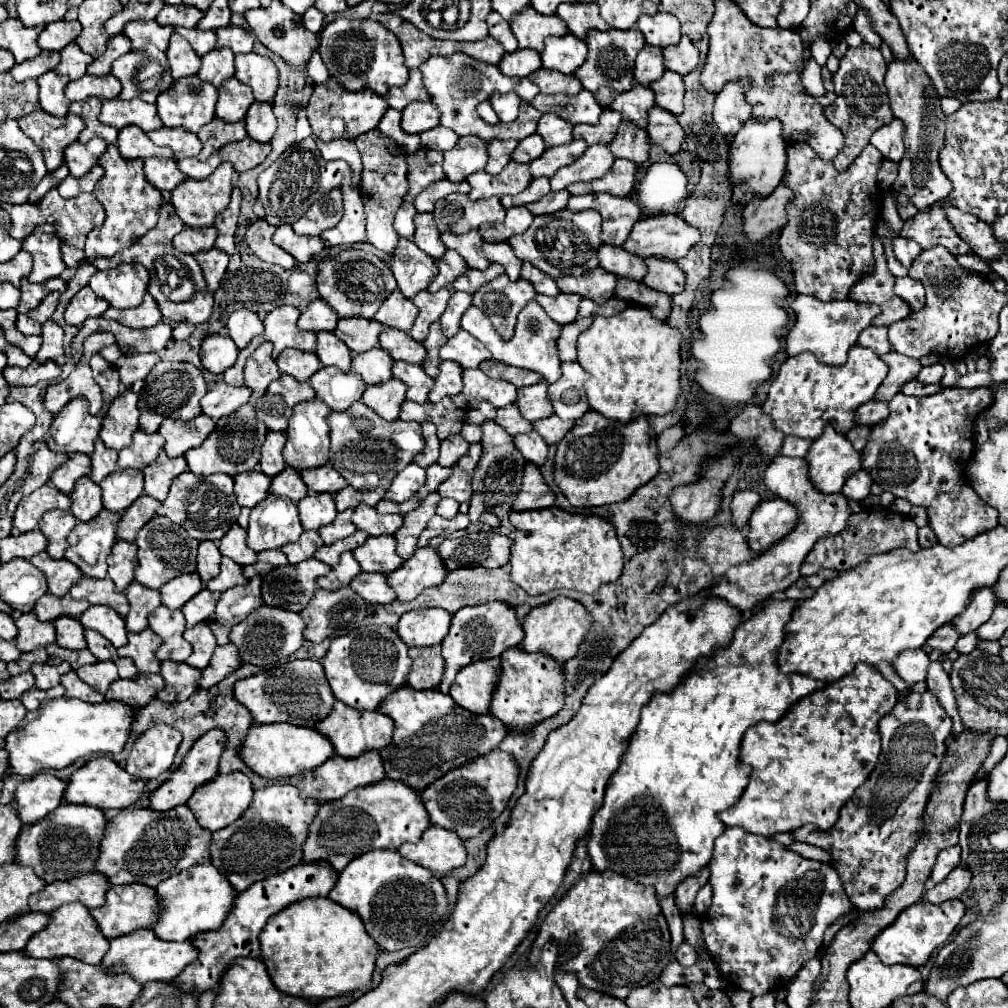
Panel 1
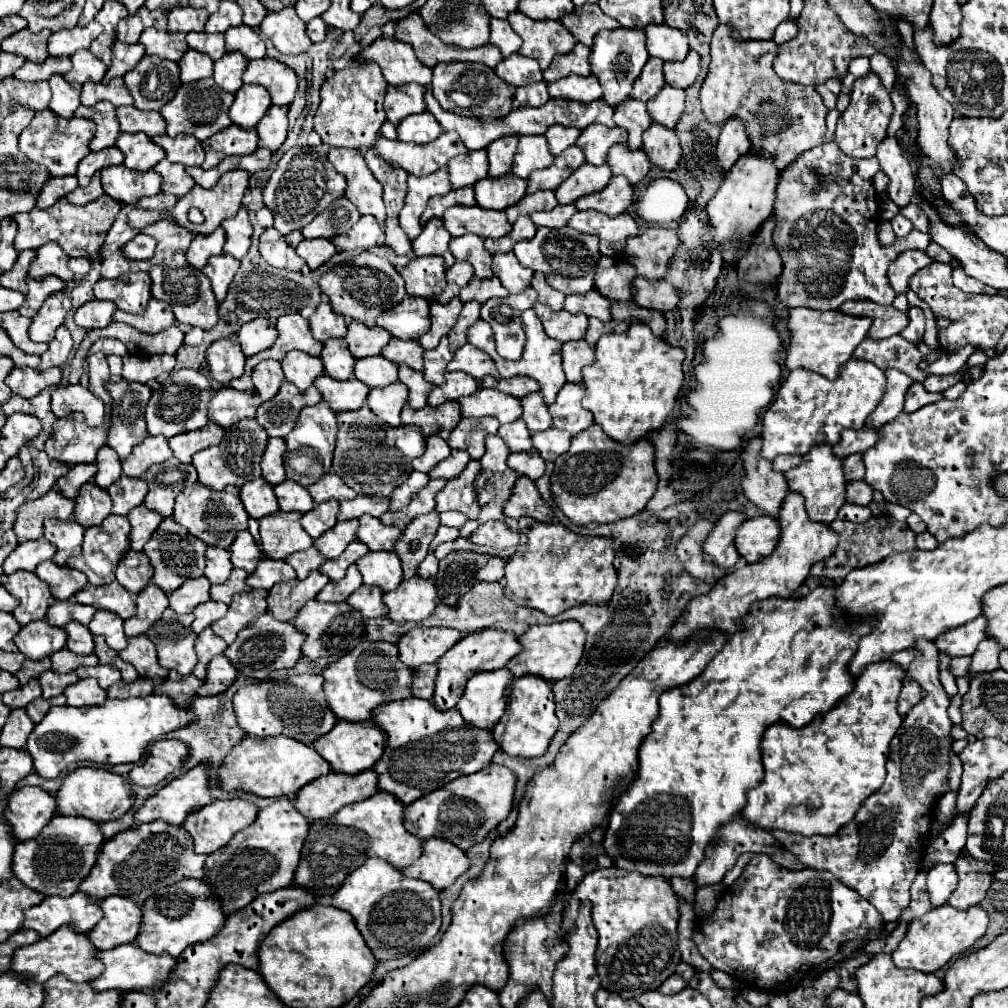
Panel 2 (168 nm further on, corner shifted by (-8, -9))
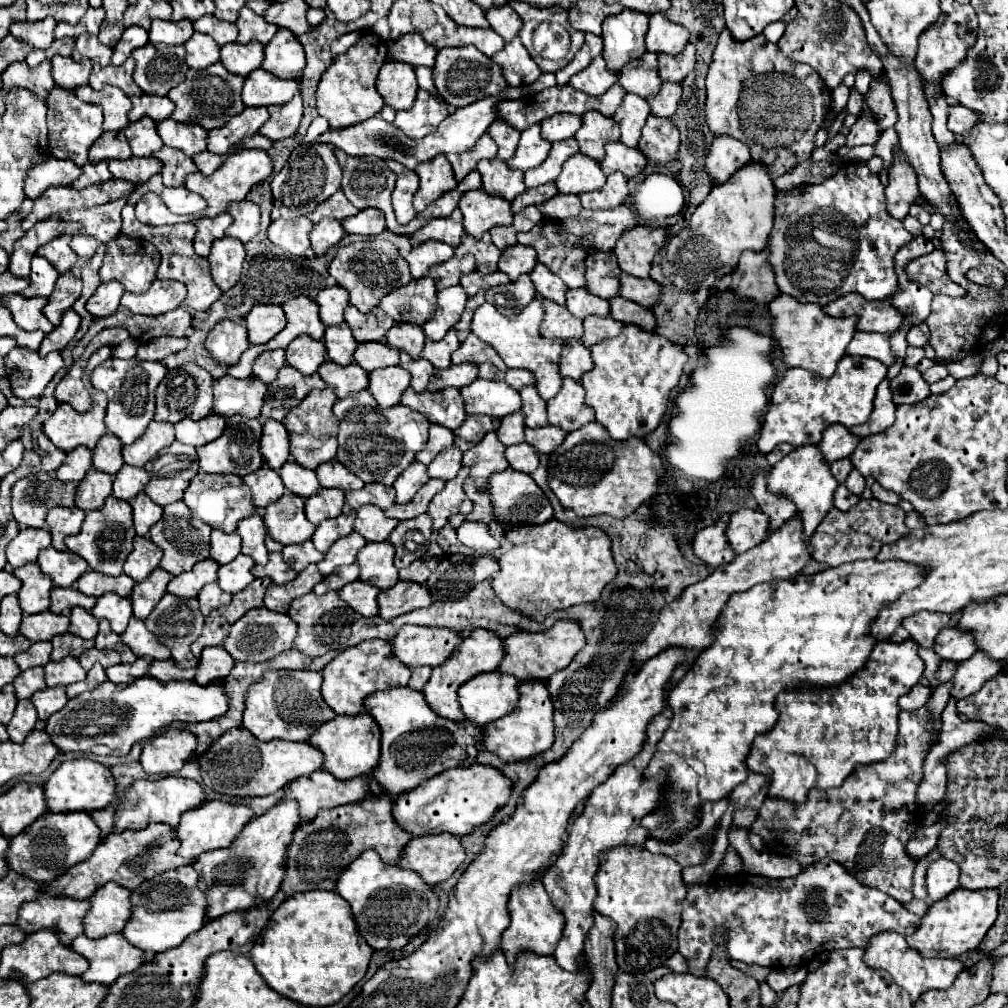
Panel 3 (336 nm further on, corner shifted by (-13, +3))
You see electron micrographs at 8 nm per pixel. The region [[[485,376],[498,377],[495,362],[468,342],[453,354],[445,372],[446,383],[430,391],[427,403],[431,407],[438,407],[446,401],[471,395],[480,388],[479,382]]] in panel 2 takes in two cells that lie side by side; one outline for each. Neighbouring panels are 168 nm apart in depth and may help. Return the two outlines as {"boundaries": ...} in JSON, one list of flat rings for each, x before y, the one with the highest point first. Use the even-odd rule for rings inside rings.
{"boundaries":[[[469,342,466,345,462,345,453,354,451,362,448,363,446,372,454,371,469,373,469,376,473,376,477,382,480,382,485,376,498,377,495,362,484,351,473,347]],[[464,371,445,372,446,383,436,386,427,397,428,405,438,407,446,401,458,400,463,396,471,395,480,388,479,382]]]}

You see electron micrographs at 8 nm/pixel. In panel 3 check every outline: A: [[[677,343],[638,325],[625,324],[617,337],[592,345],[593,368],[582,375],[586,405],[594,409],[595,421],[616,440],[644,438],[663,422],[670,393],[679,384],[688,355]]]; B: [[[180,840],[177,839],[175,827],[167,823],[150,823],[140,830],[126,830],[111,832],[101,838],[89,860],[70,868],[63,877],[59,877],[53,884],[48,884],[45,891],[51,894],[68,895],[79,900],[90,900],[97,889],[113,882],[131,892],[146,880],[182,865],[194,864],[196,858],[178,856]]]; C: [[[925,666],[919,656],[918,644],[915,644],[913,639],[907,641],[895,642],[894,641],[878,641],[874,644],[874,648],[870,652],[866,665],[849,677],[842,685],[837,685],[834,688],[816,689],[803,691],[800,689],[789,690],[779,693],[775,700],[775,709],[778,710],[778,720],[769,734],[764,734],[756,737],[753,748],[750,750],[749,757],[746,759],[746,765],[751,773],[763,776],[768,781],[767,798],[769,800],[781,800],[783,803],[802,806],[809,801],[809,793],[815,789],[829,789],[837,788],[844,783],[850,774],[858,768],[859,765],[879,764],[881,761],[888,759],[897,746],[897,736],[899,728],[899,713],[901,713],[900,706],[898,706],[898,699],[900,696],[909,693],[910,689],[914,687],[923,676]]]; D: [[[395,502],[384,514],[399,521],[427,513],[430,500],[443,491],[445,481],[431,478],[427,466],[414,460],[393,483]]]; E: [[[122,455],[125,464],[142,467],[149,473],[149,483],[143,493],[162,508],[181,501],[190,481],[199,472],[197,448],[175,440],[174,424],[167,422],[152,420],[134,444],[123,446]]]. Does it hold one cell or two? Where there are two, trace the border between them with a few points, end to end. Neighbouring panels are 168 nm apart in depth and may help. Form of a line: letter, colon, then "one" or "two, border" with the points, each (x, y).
A: one
B: one
C: one
D: two, border (430, 477), (410, 500), (405, 503), (394, 502)
E: two, border (174, 441), (162, 448), (142, 467)

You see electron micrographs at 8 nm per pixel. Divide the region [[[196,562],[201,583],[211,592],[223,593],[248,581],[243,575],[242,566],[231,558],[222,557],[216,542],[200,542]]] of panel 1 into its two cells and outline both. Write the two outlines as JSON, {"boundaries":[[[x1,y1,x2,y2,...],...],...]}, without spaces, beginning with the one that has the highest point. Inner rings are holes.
{"boundaries":[[[202,541,199,543,196,571,204,586,209,580,216,578,220,572,221,560,222,555,216,542]],[[222,557,220,572,205,585,211,592,223,593,237,585,245,585,248,578,242,572,242,566,235,563,231,558]]]}

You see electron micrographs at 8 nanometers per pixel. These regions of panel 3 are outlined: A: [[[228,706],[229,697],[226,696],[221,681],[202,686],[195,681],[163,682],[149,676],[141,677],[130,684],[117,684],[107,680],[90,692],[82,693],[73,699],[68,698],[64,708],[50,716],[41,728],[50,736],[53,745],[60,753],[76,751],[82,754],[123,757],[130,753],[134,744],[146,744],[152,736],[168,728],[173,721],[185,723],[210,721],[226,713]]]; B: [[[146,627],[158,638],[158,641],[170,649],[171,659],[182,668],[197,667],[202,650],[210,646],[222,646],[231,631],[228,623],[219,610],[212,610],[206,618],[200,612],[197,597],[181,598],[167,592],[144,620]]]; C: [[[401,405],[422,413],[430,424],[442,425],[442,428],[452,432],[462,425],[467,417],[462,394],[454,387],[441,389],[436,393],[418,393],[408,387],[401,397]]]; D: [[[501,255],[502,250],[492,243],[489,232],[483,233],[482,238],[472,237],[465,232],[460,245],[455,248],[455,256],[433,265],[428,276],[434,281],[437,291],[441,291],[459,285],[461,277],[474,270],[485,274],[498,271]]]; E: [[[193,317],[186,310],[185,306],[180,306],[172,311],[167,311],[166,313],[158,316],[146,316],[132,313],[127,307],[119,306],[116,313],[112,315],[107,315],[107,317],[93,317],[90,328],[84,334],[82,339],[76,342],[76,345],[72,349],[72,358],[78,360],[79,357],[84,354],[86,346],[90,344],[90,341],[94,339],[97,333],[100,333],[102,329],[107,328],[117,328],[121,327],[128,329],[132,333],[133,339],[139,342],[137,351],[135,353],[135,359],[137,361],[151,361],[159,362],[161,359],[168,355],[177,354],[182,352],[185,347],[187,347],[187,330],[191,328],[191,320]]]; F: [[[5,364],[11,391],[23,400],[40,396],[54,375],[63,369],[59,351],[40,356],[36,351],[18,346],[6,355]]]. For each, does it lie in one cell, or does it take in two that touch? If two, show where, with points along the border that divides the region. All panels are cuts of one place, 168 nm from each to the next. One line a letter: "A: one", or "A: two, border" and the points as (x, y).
A: one
B: two, border (205, 618), (201, 632), (190, 646), (191, 653), (198, 660)
C: one
D: two, border (455, 257), (462, 257), (469, 253), (475, 260), (476, 269)
E: two, border (184, 337), (160, 336), (139, 344)
F: one

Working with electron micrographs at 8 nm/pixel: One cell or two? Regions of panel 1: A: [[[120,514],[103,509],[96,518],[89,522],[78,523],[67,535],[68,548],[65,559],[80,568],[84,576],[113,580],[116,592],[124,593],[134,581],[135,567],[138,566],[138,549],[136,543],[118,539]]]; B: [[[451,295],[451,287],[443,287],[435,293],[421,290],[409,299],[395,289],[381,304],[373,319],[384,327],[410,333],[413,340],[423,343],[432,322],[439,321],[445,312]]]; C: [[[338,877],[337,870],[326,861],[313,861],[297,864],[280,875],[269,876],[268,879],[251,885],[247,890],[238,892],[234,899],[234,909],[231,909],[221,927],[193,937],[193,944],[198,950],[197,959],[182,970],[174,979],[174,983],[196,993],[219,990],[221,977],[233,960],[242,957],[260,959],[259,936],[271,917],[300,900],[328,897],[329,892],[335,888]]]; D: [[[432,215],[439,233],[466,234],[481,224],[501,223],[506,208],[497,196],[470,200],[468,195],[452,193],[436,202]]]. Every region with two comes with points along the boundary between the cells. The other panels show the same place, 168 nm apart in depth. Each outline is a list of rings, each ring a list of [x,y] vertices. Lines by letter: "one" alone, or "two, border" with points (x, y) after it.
A: two, border (118, 539), (112, 545), (106, 558), (108, 576)
B: two, border (412, 299), (411, 301), (417, 309), (417, 313), (410, 327), (410, 332)
C: one
D: one

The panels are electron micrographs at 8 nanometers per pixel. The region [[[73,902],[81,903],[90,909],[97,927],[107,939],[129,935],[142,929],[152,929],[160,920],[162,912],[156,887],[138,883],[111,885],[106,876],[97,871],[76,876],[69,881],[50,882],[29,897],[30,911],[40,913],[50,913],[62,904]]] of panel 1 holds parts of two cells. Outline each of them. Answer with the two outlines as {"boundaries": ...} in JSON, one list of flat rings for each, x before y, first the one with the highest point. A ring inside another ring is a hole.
{"boundaries":[[[94,871,69,881,54,881,29,897,30,911,50,913,62,904,78,902,89,909,105,904,111,883,106,876]],[[131,883,111,885,109,891,106,892,105,904,99,908,90,909,90,912,103,936,113,939,138,930,154,928,160,920,162,909,156,887]]]}

